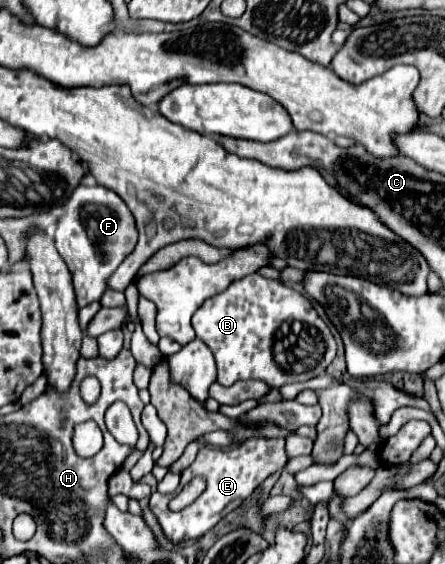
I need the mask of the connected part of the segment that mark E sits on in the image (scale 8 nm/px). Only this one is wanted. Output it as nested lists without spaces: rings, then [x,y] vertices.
[[[253,437],[247,439],[245,443],[233,447],[233,449],[215,449],[211,445],[203,445],[197,453],[197,459],[181,473],[180,484],[177,492],[193,479],[193,477],[205,477],[207,479],[207,489],[185,509],[181,511],[171,511],[169,501],[172,495],[161,495],[153,493],[149,499],[149,509],[157,517],[165,537],[171,543],[187,541],[187,539],[197,539],[203,537],[207,531],[211,531],[227,513],[237,509],[271,473],[279,471],[287,461],[285,455],[285,439],[267,439],[267,437]]]

